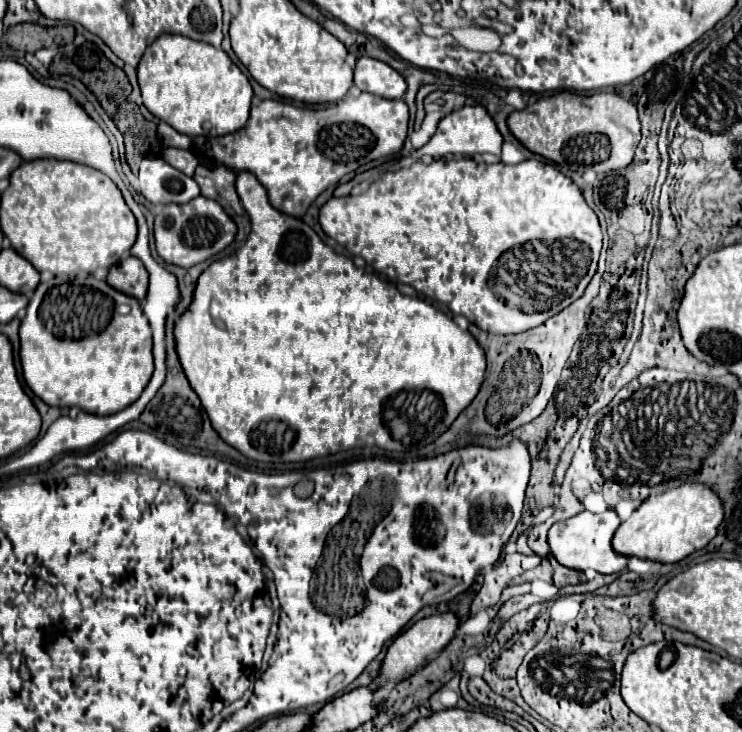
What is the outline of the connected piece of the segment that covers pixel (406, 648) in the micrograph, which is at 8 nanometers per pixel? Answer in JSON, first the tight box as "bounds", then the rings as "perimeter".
{"bounds":[370,612,458,690],"perimeter":[[[440,612],[440,614],[432,614],[432,616],[426,616],[418,622],[414,622],[408,630],[400,632],[392,640],[392,644],[388,646],[388,652],[382,660],[382,666],[378,670],[378,676],[374,678],[374,682],[370,686],[376,686],[376,690],[384,690],[390,680],[408,678],[410,672],[418,670],[428,660],[428,656],[444,650],[452,642],[456,630],[458,630],[458,616],[454,612]]]}

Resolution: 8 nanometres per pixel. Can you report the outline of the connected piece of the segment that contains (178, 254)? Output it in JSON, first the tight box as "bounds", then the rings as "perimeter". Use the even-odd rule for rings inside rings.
{"bounds":[154,196,236,268],"perimeter":[[[204,196],[194,198],[188,204],[168,204],[154,220],[154,240],[158,256],[174,266],[192,268],[208,258],[214,258],[218,252],[228,248],[236,238],[234,220],[220,208],[218,202],[212,202]]]}

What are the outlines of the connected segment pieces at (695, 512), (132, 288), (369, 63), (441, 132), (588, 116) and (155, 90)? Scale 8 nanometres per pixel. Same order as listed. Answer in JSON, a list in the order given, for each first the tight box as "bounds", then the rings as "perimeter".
[{"bounds":[612,484,724,562],"perimeter":[[[680,484],[664,494],[650,496],[632,516],[620,524],[612,546],[620,554],[650,558],[658,562],[678,562],[688,554],[704,548],[716,534],[724,518],[724,504],[708,484]]]},{"bounds":[106,256,148,300],"perimeter":[[[124,256],[120,262],[116,262],[110,268],[106,282],[112,288],[116,288],[128,296],[134,296],[138,300],[144,300],[146,292],[148,292],[148,272],[146,272],[144,264],[134,256]]]},{"bounds":[354,56,406,98],"perimeter":[[[362,56],[354,68],[354,84],[362,92],[376,94],[380,98],[402,98],[406,92],[406,80],[388,64]]]},{"bounds":[416,106,502,158],"perimeter":[[[464,106],[440,120],[436,134],[430,138],[430,142],[426,146],[422,146],[416,152],[416,156],[422,158],[426,154],[432,158],[438,158],[444,154],[472,156],[472,154],[486,154],[486,152],[500,156],[500,148],[502,148],[502,134],[498,132],[496,122],[486,112],[486,108],[484,106]]]},{"bounds":[508,92,640,172],"perimeter":[[[558,92],[548,98],[540,98],[534,104],[528,104],[524,110],[512,112],[508,118],[508,128],[530,152],[540,154],[542,158],[552,160],[560,168],[574,172],[584,172],[588,168],[594,172],[610,172],[626,168],[632,162],[634,150],[640,142],[640,120],[636,106],[618,94],[606,94],[606,92],[598,92],[592,96]]]},{"bounds":[138,34,252,136],"perimeter":[[[164,34],[150,44],[138,64],[144,106],[186,136],[224,136],[242,130],[250,118],[252,86],[220,48],[186,36]]]}]

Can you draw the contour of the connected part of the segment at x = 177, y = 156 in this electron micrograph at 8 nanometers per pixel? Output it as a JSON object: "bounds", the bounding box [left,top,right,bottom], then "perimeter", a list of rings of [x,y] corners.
{"bounds":[162,148,198,176],"perimeter":[[[166,148],[162,156],[166,158],[166,162],[170,162],[170,166],[176,166],[180,172],[184,172],[188,176],[194,176],[194,170],[198,166],[198,158],[194,152],[178,150],[178,148]]]}

